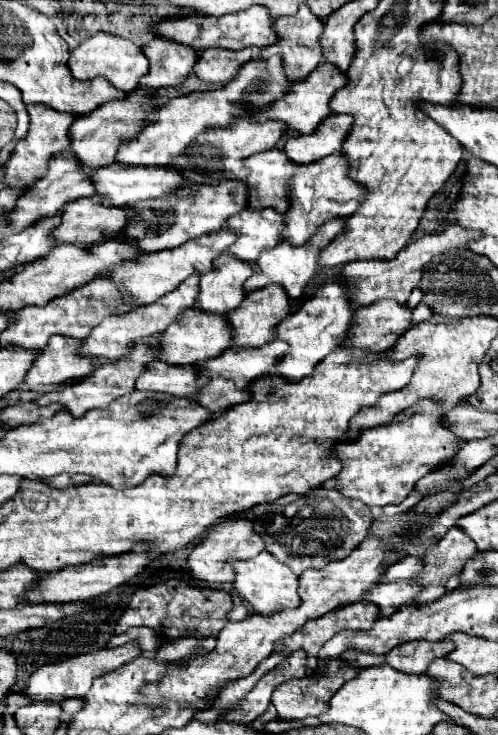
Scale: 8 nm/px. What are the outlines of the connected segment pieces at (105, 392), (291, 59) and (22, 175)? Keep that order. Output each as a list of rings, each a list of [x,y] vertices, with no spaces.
[[[109,362],[103,366],[97,366],[89,376],[85,376],[81,382],[67,386],[59,392],[53,392],[53,402],[61,404],[63,408],[69,410],[71,416],[83,416],[87,410],[93,408],[107,408],[115,398],[129,394],[135,390],[135,378],[139,376],[141,370],[137,370],[135,366],[131,366],[129,362]]]
[[[303,2],[299,4],[299,12],[293,14],[293,16],[281,16],[273,22],[273,30],[275,34],[279,36],[279,40],[283,40],[283,70],[285,70],[285,76],[291,80],[291,82],[297,82],[297,80],[305,80],[313,68],[317,68],[323,60],[321,56],[321,46],[319,46],[319,36],[323,32],[323,22],[311,14],[309,6]]]
[[[31,104],[27,106],[31,124],[29,124],[29,134],[17,142],[15,150],[11,152],[11,158],[3,164],[3,172],[5,172],[5,184],[9,184],[9,188],[15,188],[15,180],[21,186],[29,186],[33,184],[37,178],[45,176],[47,172],[47,164],[49,158],[55,154],[61,154],[65,150],[69,150],[69,126],[73,124],[75,116],[67,114],[67,112],[57,112],[53,108],[47,108],[43,104]]]

